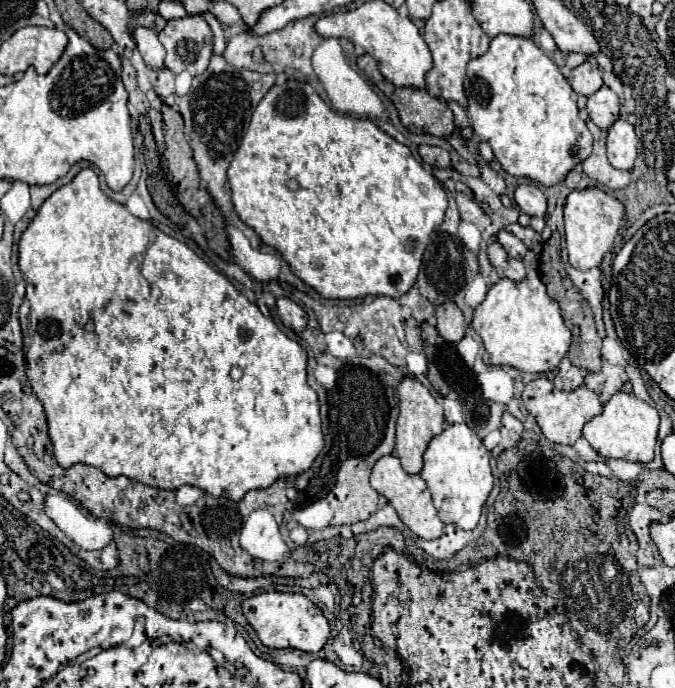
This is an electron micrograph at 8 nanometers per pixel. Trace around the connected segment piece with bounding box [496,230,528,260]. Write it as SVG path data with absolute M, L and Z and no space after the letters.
M500 230L500 232L496 234L496 238L498 238L498 242L504 246L504 250L506 250L512 258L524 260L528 248L524 246L522 240L518 240L514 234L510 234L510 232L506 232L506 230Z

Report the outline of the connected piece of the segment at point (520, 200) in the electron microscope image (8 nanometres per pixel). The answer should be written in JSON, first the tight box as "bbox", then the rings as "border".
{"bbox":[514,184,546,218],"border":[[[522,184],[516,188],[516,194],[514,194],[514,200],[518,204],[518,208],[528,214],[530,218],[532,216],[546,216],[546,196],[536,188],[536,186],[530,186],[530,184]]]}

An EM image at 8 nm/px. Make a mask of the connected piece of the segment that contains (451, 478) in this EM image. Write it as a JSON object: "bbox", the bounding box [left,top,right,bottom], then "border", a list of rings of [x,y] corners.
{"bbox":[420,424,492,530],"border":[[[450,424],[442,434],[434,436],[424,452],[424,468],[420,476],[426,480],[438,516],[444,524],[456,524],[462,530],[476,528],[482,506],[492,492],[492,466],[490,452],[472,428],[466,424]]]}

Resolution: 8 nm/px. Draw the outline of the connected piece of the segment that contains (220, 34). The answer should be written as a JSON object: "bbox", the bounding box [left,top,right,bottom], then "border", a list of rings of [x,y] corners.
{"bbox":[200,12,226,54],"border":[[[202,12],[200,16],[210,24],[212,32],[214,32],[214,52],[216,52],[216,54],[222,54],[224,48],[226,48],[226,40],[224,40],[224,28],[222,28],[222,24],[218,24],[218,20],[214,20],[214,16],[210,16],[210,12]]]}

